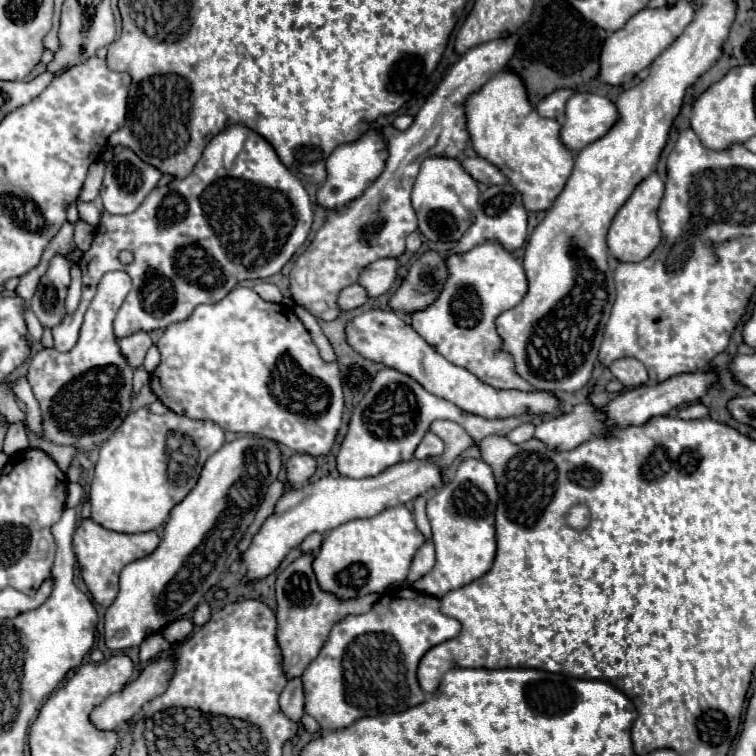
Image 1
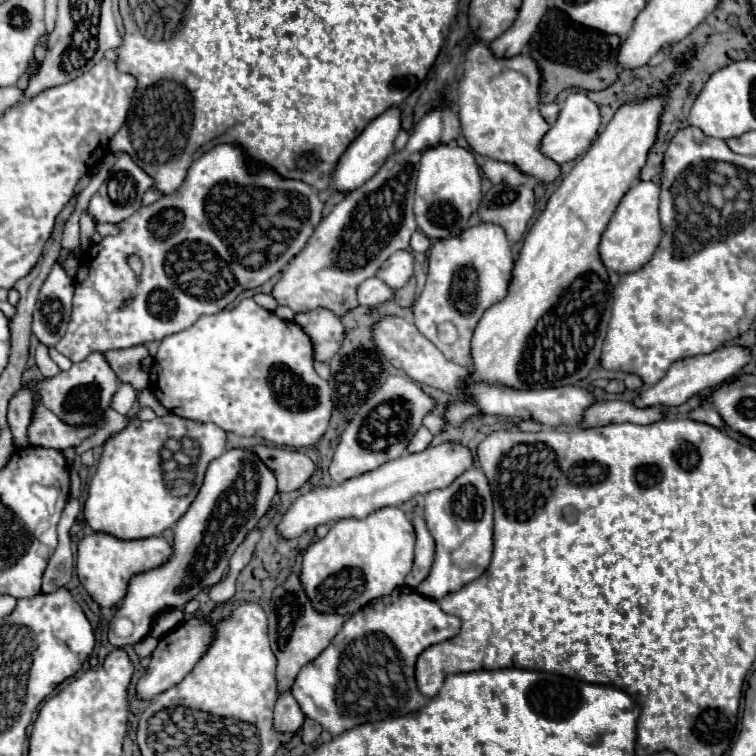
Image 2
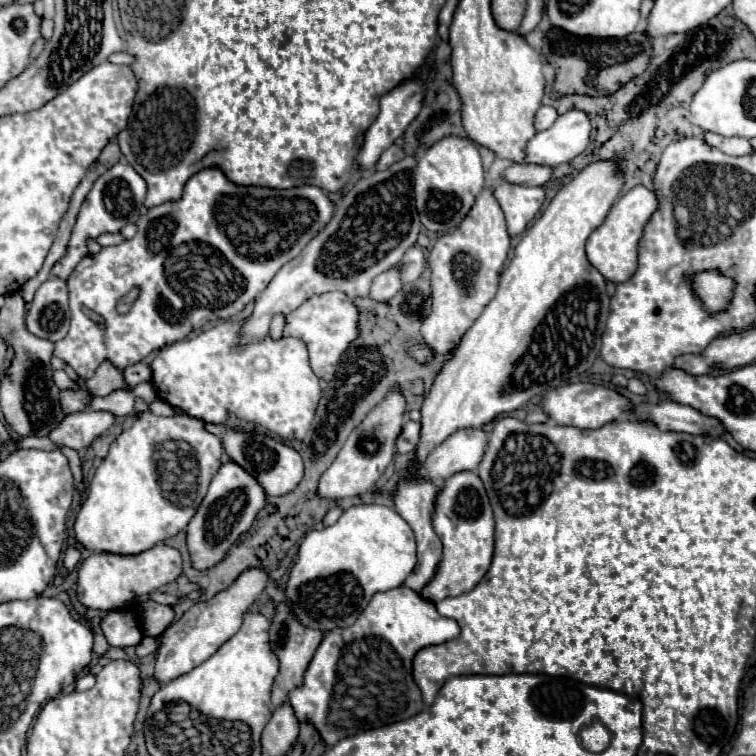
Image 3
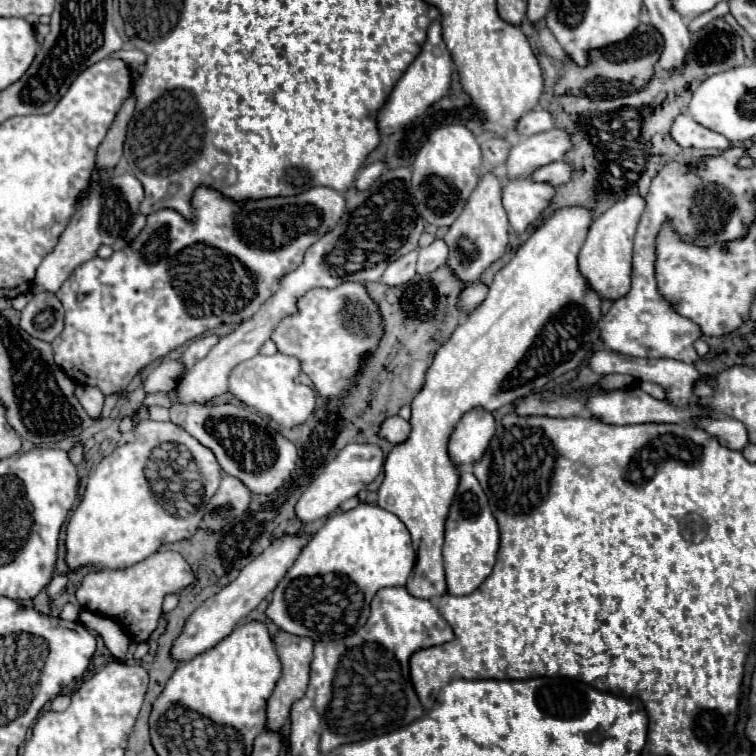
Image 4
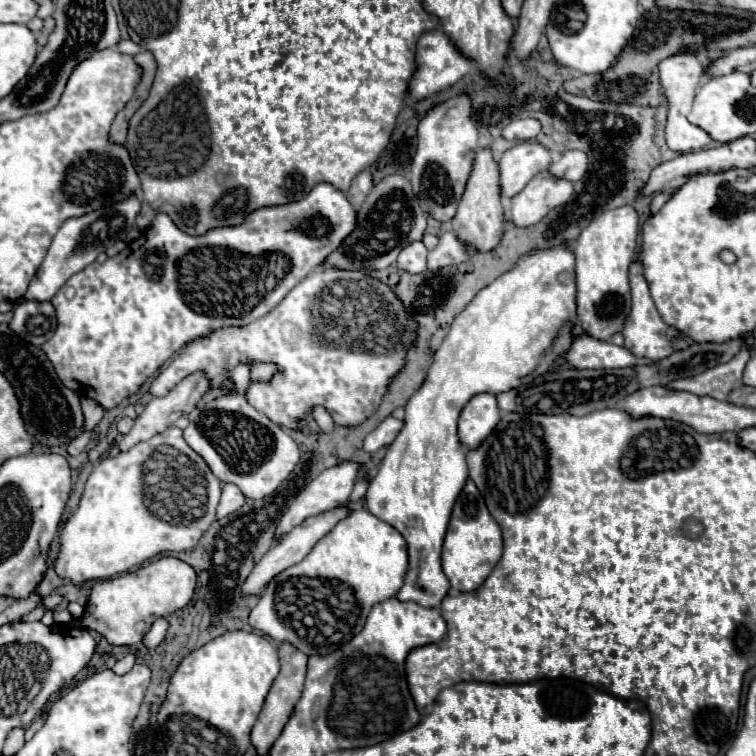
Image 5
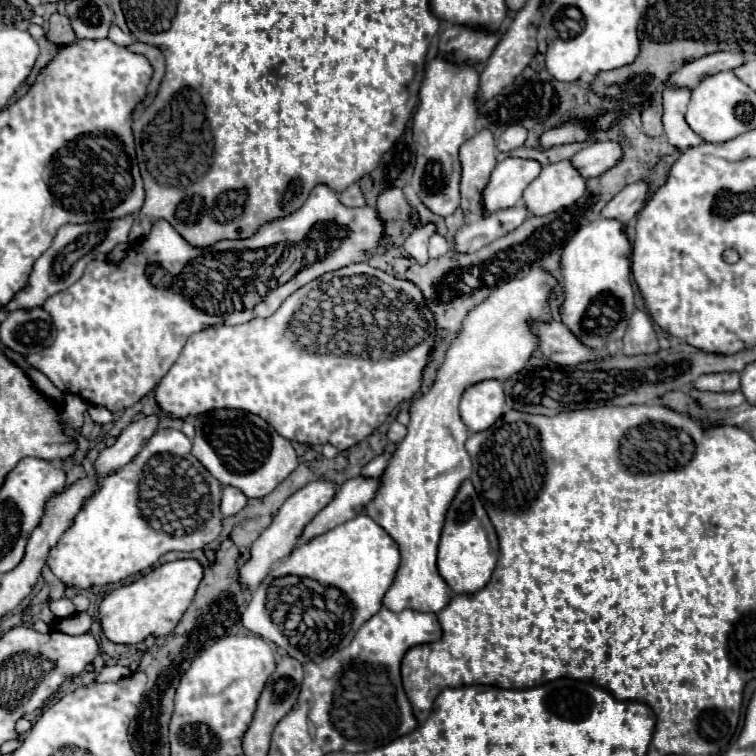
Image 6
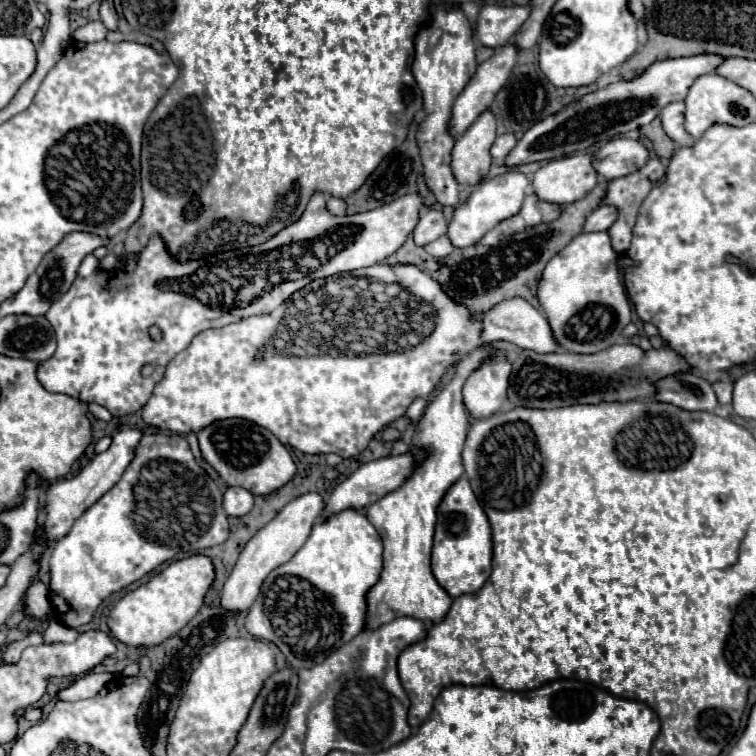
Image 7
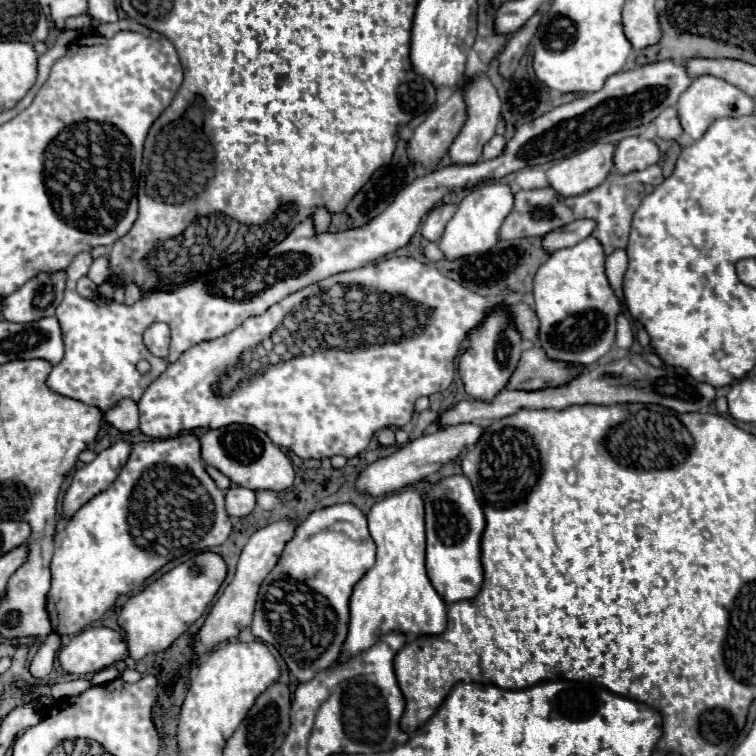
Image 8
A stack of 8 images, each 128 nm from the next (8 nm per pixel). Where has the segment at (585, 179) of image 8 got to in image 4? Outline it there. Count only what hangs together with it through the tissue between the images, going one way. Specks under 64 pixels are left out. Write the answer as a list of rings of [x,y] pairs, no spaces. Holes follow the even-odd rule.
[[[528,178],[508,180],[502,188],[502,204],[514,232],[522,234],[544,212],[554,196],[554,188]]]

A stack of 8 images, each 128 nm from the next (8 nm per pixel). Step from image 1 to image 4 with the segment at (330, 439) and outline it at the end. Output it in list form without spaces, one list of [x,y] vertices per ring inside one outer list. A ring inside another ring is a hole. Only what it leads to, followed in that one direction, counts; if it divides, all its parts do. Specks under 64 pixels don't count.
[[[208,334],[208,336],[202,336],[202,338],[196,338],[190,342],[190,346],[180,354],[178,362],[184,366],[184,372],[188,372],[198,360],[202,360],[204,354],[210,352],[210,348],[218,342],[220,338],[216,334]],[[282,352],[272,356],[256,354],[254,358],[240,362],[238,366],[232,368],[228,376],[228,392],[244,406],[264,416],[270,416],[280,426],[294,428],[298,424],[304,424],[314,410],[314,390],[308,384],[306,386],[298,384],[300,374],[302,374],[300,362],[294,356],[282,354]]]

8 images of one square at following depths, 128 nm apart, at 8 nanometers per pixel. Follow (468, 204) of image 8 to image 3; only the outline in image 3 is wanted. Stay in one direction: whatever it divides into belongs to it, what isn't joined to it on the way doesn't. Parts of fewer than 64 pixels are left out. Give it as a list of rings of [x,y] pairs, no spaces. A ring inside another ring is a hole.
[[[572,108],[536,136],[526,146],[526,162],[540,166],[558,166],[582,154],[590,144],[592,124],[584,110]]]

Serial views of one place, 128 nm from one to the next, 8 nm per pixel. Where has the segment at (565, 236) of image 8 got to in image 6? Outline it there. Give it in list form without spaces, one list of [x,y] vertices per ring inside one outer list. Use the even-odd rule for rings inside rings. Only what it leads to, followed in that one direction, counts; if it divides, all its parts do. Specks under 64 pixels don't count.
[[[638,180],[628,184],[620,194],[616,194],[606,208],[602,210],[604,218],[616,218],[624,224],[628,224],[644,206],[644,202],[648,200],[652,190],[652,182],[650,180]]]

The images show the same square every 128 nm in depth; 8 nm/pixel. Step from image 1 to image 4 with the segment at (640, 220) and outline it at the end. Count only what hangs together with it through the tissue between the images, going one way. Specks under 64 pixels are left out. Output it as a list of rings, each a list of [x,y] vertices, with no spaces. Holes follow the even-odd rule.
[[[632,194],[614,206],[610,206],[604,214],[600,214],[586,236],[586,242],[578,256],[580,272],[588,278],[590,286],[600,294],[602,300],[618,300],[630,288],[630,274],[632,274],[632,242],[636,234],[636,226],[644,212],[646,200],[640,194]]]

